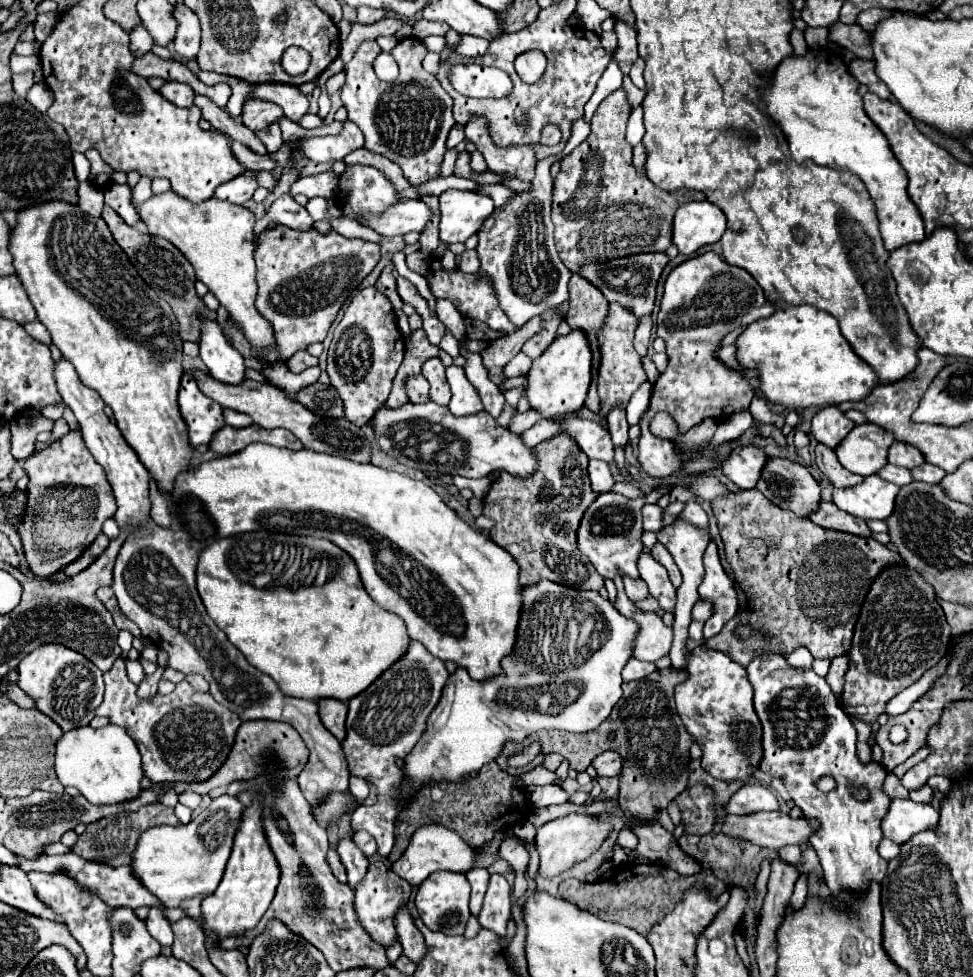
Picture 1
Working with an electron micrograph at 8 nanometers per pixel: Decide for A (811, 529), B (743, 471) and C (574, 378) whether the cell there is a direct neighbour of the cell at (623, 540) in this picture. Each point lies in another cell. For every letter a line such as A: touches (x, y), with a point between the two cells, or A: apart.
A: apart
B: apart
C: apart

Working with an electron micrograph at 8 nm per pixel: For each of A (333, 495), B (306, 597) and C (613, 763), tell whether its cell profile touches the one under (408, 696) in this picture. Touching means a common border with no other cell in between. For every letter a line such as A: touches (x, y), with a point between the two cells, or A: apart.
A: touches (427, 649)
B: touches (379, 673)
C: apart

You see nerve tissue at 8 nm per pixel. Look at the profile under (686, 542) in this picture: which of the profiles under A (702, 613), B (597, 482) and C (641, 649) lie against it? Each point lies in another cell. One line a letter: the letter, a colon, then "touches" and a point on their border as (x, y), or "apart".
A: touches (691, 610)
B: apart
C: touches (672, 640)

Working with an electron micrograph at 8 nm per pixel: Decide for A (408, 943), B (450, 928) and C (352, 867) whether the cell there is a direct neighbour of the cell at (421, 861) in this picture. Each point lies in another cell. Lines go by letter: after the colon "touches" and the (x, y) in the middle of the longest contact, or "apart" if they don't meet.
A: apart
B: touches (440, 870)
C: apart

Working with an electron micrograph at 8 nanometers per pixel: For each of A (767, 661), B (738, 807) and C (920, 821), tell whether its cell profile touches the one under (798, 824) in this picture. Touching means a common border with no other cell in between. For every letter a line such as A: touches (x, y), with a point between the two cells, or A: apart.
A: touches (812, 818)
B: touches (753, 813)
C: apart

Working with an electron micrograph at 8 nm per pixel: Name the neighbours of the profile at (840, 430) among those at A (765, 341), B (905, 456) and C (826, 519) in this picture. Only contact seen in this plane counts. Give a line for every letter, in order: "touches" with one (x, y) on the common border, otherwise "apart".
A: touches (829, 405)
B: apart
C: apart

